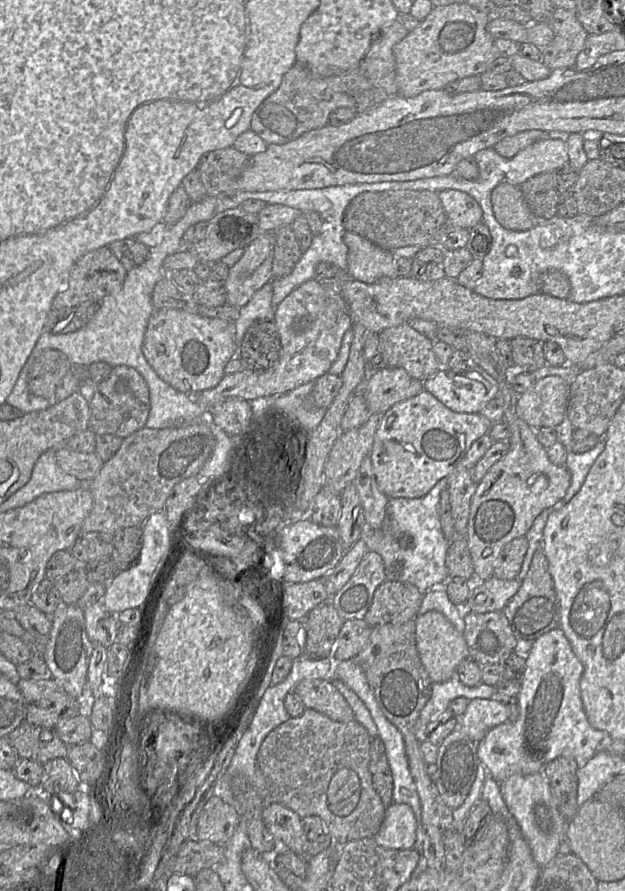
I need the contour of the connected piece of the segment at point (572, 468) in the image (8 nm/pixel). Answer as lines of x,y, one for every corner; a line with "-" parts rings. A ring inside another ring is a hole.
604,436
600,441
590,450
584,453
573,453
567,451
565,457
565,467
571,474
571,484
566,491
562,504
569,502
583,485
586,476
592,467
597,457
602,453
605,448

